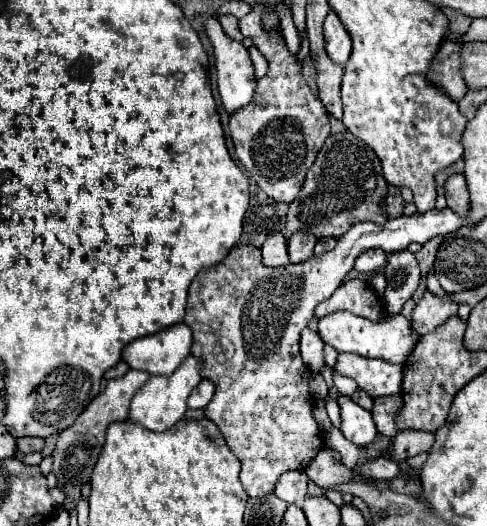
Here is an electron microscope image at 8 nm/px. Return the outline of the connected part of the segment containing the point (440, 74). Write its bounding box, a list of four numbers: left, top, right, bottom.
[428,38,468,102]

